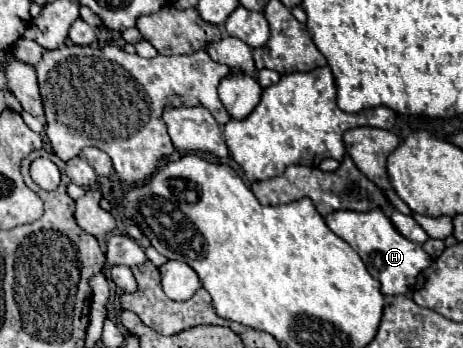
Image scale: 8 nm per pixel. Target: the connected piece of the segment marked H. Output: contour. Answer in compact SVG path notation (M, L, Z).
M370 209L366 213L358 211L334 211L326 217L328 227L342 237L368 265L368 273L380 281L384 295L406 295L412 291L412 283L416 283L416 275L428 267L432 261L430 255L414 241L406 239L396 231L392 221L384 215L384 211Z

